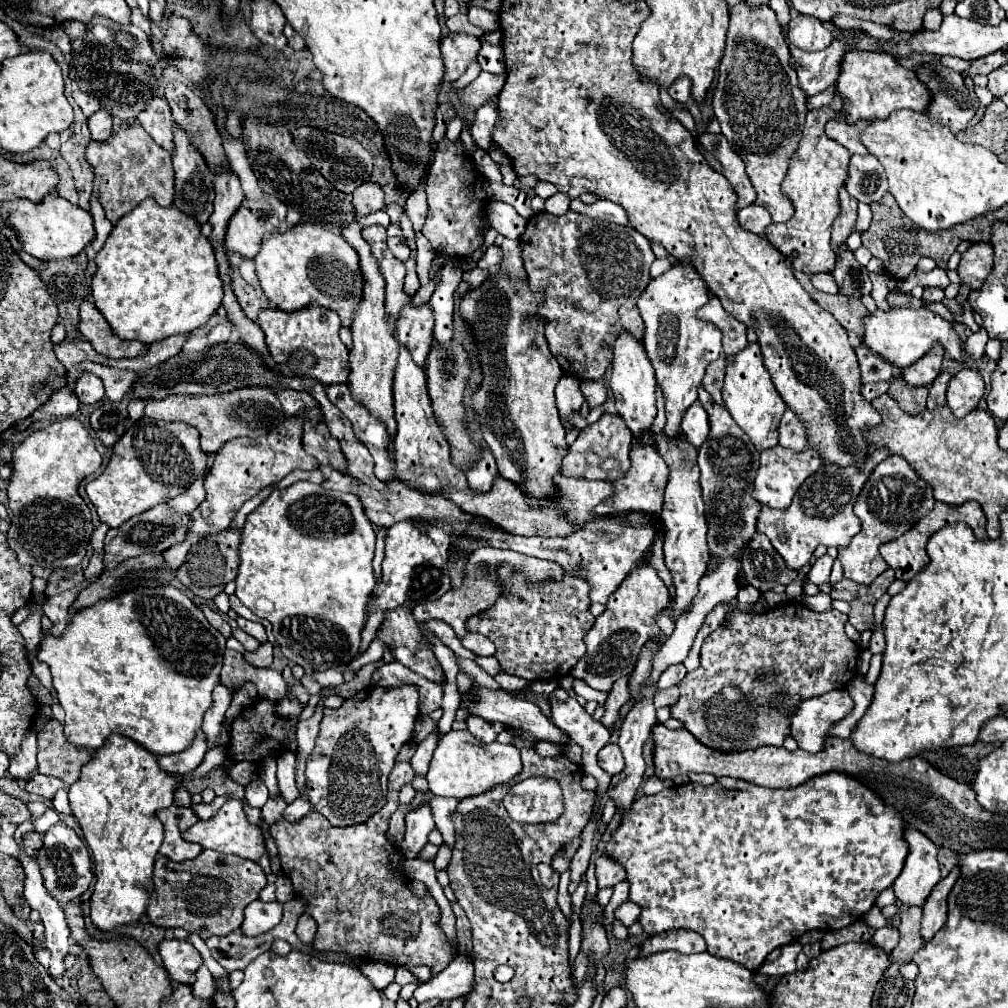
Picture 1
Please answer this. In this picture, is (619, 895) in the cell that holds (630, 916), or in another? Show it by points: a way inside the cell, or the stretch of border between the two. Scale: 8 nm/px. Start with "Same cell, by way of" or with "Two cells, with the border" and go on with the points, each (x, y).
Two cells, with the border (616, 919), (616, 917), (614, 916), (615, 909), (617, 909), (617, 907), (619, 907), (621, 903), (624, 903), (626, 900), (628, 900)

